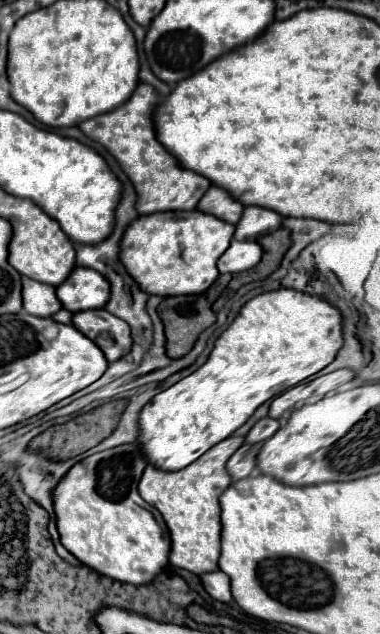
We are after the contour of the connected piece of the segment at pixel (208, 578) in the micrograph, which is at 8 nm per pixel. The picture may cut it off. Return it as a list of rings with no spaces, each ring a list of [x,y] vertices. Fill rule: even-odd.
[[[215,571],[215,573],[203,573],[199,575],[201,577],[201,583],[203,583],[203,589],[217,601],[223,601],[223,603],[229,603],[231,601],[231,589],[229,589],[229,577],[221,571]]]

